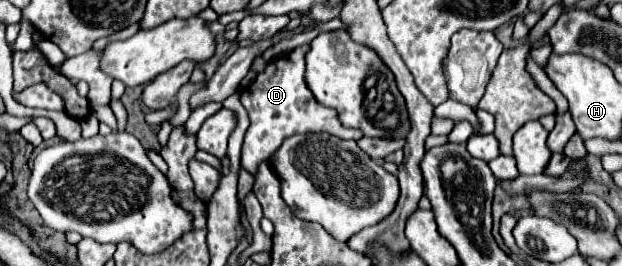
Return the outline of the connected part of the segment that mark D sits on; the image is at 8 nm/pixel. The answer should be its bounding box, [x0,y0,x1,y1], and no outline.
[241,45,363,173]

